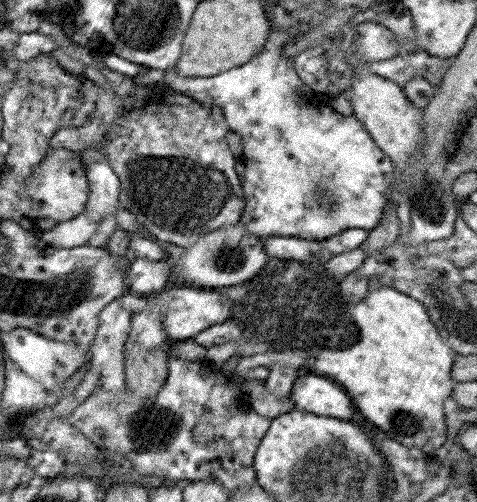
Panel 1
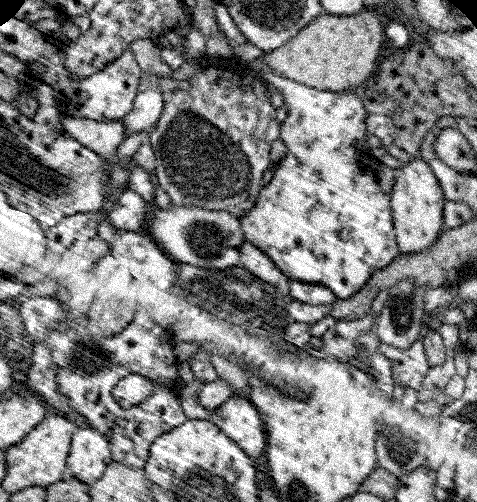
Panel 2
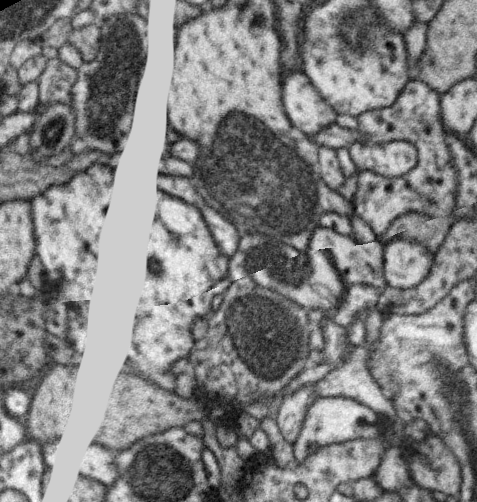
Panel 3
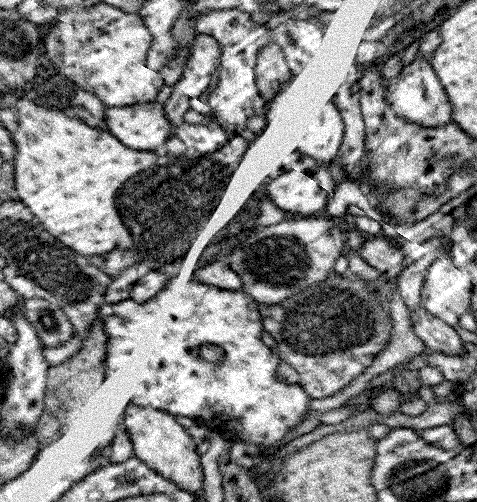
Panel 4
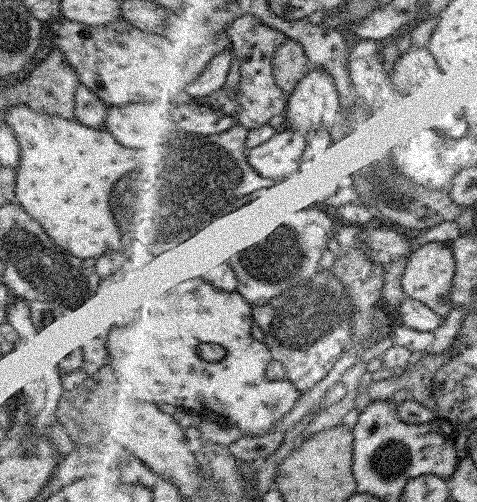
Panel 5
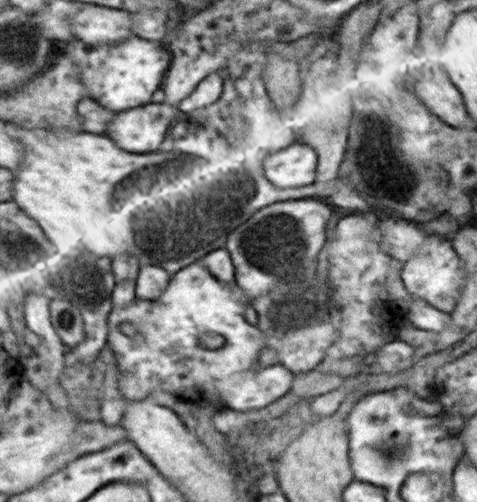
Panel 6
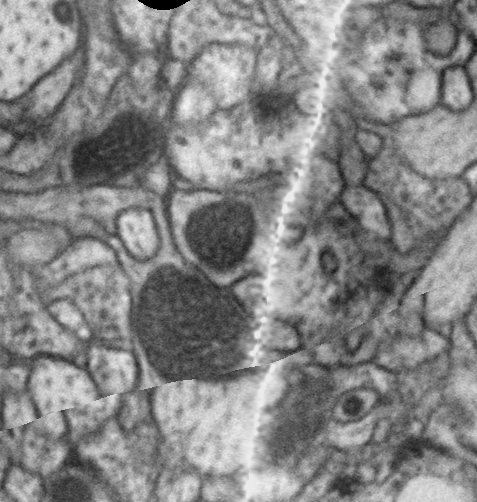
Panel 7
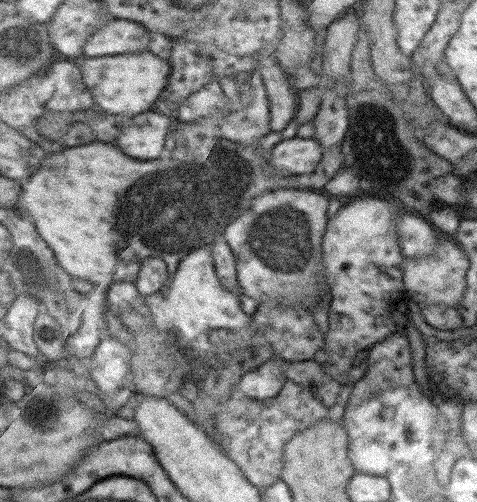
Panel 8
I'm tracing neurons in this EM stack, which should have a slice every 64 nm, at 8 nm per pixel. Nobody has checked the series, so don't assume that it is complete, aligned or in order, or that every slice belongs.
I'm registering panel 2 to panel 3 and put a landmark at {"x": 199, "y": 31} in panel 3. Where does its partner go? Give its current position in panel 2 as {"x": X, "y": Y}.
{"x": 351, "y": 467}

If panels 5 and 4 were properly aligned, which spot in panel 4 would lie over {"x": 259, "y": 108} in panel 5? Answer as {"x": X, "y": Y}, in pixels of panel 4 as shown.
{"x": 242, "y": 110}

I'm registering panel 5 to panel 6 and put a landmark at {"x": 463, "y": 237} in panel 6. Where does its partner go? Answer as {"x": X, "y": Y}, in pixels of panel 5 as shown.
{"x": 462, "y": 244}

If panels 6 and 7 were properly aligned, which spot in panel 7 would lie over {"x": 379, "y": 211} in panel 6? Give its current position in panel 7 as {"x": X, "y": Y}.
{"x": 167, "y": 140}

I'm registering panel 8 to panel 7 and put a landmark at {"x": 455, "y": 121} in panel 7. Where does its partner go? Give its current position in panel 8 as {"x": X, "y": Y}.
{"x": 334, "y": 482}

